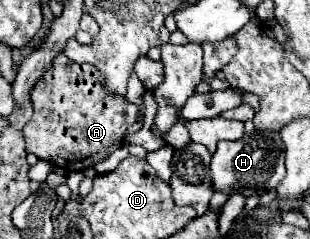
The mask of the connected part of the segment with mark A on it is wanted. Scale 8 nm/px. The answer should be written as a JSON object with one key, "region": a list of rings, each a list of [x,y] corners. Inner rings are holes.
{"region":[[[59,54],[53,60],[53,66],[41,76],[39,84],[35,84],[31,96],[35,112],[23,128],[27,152],[33,152],[37,158],[47,160],[63,170],[85,170],[105,160],[113,150],[121,148],[125,130],[137,120],[135,104],[119,96],[109,96],[105,88],[101,88],[101,74],[91,64],[77,64],[69,60],[65,54]]]}

